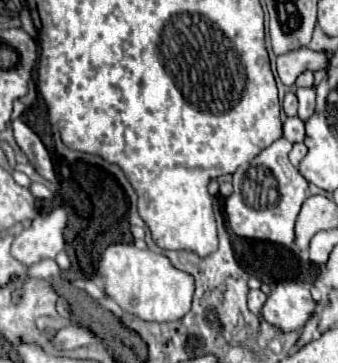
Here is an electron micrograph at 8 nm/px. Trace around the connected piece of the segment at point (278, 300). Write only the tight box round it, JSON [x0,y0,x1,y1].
[262,282,316,332]

